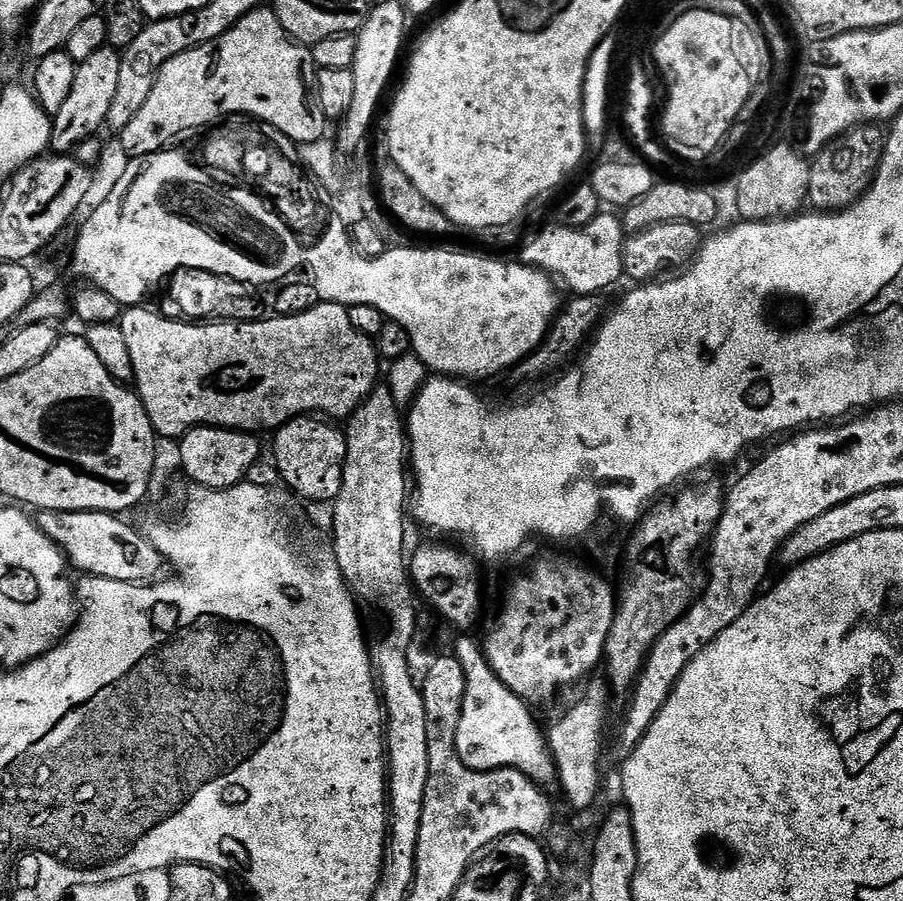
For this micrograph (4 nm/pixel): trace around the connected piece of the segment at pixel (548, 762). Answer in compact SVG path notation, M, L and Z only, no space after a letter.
M477 645L469 650L457 650L456 657L464 676L463 701L455 730L455 750L460 764L471 772L513 768L540 787L555 787L559 779L556 760L547 749L547 739L532 718L529 705L493 674Z

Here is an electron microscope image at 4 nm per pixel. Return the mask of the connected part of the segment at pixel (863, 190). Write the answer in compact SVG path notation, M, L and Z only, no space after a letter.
M861 124L859 128L852 128L836 140L831 140L817 156L811 157L808 204L815 211L825 214L840 212L844 208L851 208L868 193L884 153L886 132L882 129L880 124Z

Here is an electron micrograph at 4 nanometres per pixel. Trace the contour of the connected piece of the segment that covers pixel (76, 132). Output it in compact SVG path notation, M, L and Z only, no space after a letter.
M107 46L78 65L74 74L74 90L70 90L62 110L58 110L52 122L50 148L53 153L71 153L84 140L95 137L100 127L105 127L110 102L114 102L114 93L118 90L119 65L120 52Z

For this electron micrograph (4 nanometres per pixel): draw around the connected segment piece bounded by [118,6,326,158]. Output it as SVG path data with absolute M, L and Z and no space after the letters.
M271 7L256 8L250 14L246 14L246 18L239 20L233 28L226 30L222 38L214 38L214 42L206 42L194 50L186 50L178 54L178 58L170 58L170 62L162 66L162 70L156 76L154 90L150 90L150 98L146 98L146 103L143 104L142 110L138 110L138 115L132 119L130 126L118 133L120 148L128 158L162 152L169 147L168 143L175 136L180 136L183 132L192 132L195 128L207 129L225 118L251 118L269 129L277 128L286 139L293 140L296 146L323 140L326 136L324 117L319 114L311 116L308 113L310 81L313 76L311 51L305 45L297 44L289 36Z

